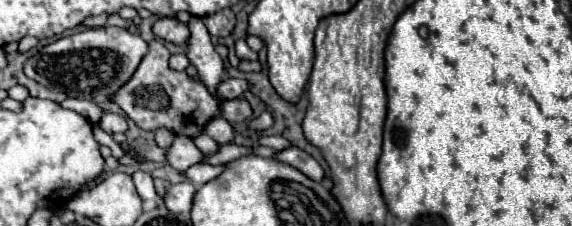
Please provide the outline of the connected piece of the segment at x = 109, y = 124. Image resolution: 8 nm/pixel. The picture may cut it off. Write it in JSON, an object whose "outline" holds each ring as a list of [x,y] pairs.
{"outline":[[[106,113],[102,119],[100,119],[100,127],[106,131],[106,133],[126,133],[128,131],[128,123],[126,123],[126,117],[124,115],[118,115],[118,113]]]}

